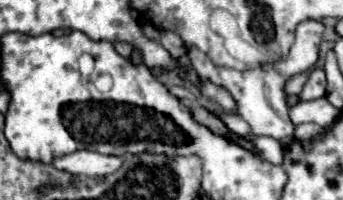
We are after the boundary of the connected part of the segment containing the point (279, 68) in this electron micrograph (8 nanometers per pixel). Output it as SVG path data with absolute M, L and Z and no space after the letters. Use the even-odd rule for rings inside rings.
M320 21L300 23L296 29L294 45L290 47L286 57L278 59L274 65L262 65L262 67L256 67L250 71L236 71L236 69L228 69L228 67L218 67L210 61L210 57L206 53L198 51L196 47L188 49L188 59L202 81L210 81L214 85L220 85L234 97L236 113L250 125L252 133L266 135L266 137L280 141L280 139L290 137L294 133L294 125L288 117L288 103L286 103L284 85L290 77L308 71L316 63L318 47L322 41L322 31L324 31L324 25Z

